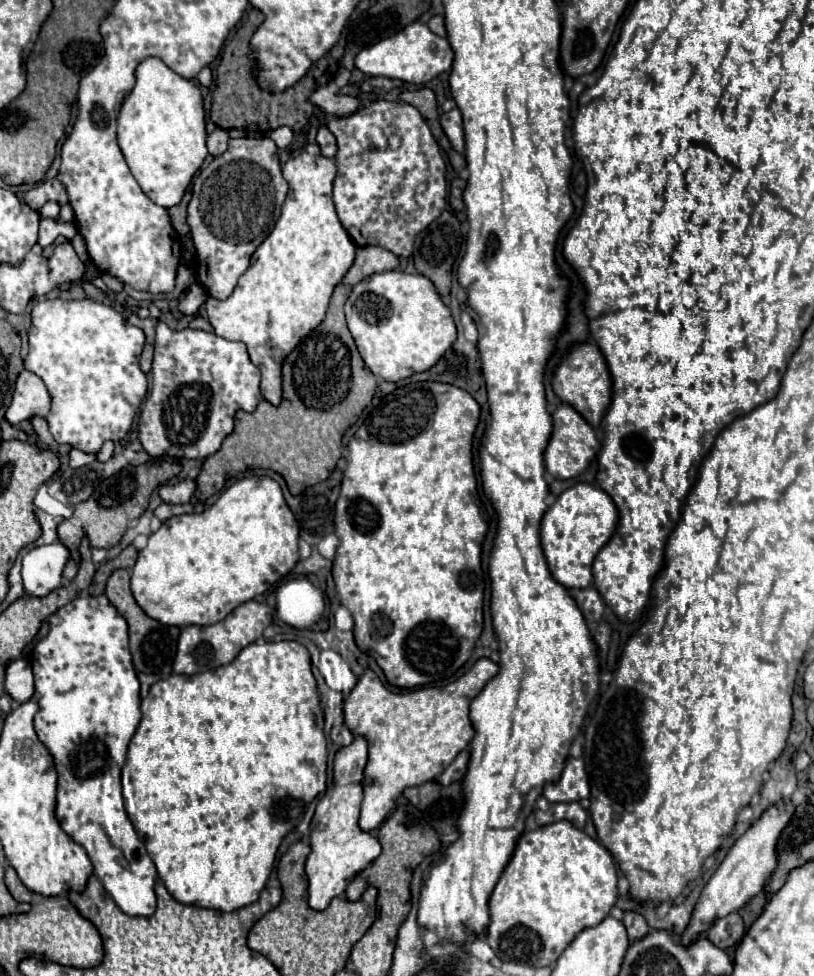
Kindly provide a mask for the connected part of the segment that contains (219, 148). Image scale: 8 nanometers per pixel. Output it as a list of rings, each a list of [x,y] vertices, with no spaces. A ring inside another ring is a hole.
[[[217,128],[213,134],[207,136],[207,150],[213,158],[221,156],[227,150],[227,142],[229,142],[229,132],[223,128]]]

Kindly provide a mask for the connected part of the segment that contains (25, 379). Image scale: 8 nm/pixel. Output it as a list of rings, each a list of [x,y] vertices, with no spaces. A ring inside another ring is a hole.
[[[23,370],[17,378],[13,400],[11,406],[7,408],[5,418],[11,424],[21,424],[23,420],[35,416],[47,416],[49,410],[51,410],[51,396],[47,392],[47,386],[43,384],[43,380],[39,380],[39,376],[35,376],[35,372]]]

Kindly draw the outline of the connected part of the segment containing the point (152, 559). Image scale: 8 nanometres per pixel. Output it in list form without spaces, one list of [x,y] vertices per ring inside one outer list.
[[[269,476],[243,478],[229,486],[209,510],[173,516],[149,536],[149,544],[139,552],[131,570],[131,592],[143,612],[161,624],[209,626],[225,620],[239,604],[263,594],[275,580],[287,576],[299,560],[297,540],[299,526],[283,500],[281,486]]]

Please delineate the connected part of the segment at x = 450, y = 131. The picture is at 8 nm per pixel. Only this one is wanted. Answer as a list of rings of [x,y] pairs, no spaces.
[[[453,108],[453,110],[445,112],[445,114],[441,116],[441,126],[443,126],[443,130],[445,130],[451,146],[453,146],[459,154],[463,154],[463,152],[465,152],[465,138],[463,138],[463,122],[461,122],[461,112],[459,112],[459,108]]]

